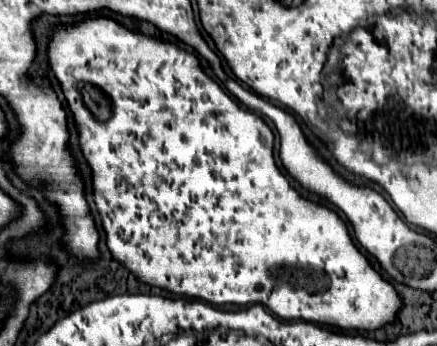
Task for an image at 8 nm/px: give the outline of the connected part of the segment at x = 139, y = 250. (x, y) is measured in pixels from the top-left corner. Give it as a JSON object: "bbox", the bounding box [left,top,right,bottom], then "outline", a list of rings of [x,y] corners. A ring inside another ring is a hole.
{"bbox":[48,16,402,330],"outline":[[[98,16],[98,18],[86,18],[82,22],[76,22],[74,26],[56,28],[54,38],[50,40],[48,58],[50,58],[50,68],[52,68],[54,76],[62,84],[62,92],[68,100],[70,110],[74,112],[74,118],[88,118],[88,120],[76,120],[76,124],[78,124],[82,154],[88,160],[88,164],[92,166],[92,174],[94,174],[94,194],[92,196],[94,196],[96,208],[102,216],[102,226],[106,230],[106,244],[108,244],[112,256],[118,262],[122,262],[132,274],[136,274],[142,282],[170,290],[174,294],[198,296],[212,304],[238,304],[238,306],[264,304],[276,316],[280,316],[284,320],[306,320],[306,322],[338,326],[344,330],[376,330],[396,318],[396,312],[400,310],[402,302],[400,302],[394,286],[390,282],[386,282],[370,266],[370,262],[358,252],[358,248],[352,244],[352,238],[348,234],[344,220],[334,210],[326,210],[322,204],[314,204],[314,202],[302,198],[300,194],[296,194],[296,190],[290,186],[288,178],[278,170],[278,166],[274,162],[274,154],[272,154],[274,134],[268,128],[268,124],[254,112],[242,108],[210,76],[206,76],[206,72],[202,70],[202,66],[194,54],[190,54],[170,42],[162,42],[162,40],[156,40],[156,38],[150,38],[150,36],[144,36],[138,32],[130,32],[112,18]],[[80,82],[92,84],[92,88],[100,88],[106,96],[82,96]],[[216,278],[220,282],[220,292],[212,294],[212,290],[216,290]]]}

